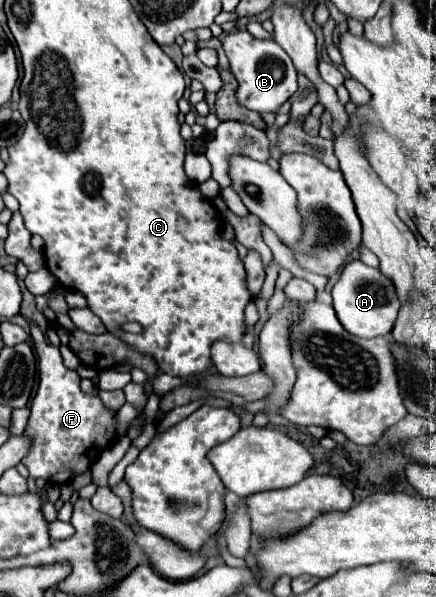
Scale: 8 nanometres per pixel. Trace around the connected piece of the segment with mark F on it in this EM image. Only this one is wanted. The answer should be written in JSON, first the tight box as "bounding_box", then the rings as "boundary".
{"bounding_box":[23,322,115,484],"boundary":[[[29,322],[29,328],[39,356],[39,388],[31,402],[31,418],[25,428],[25,434],[33,438],[33,444],[31,452],[23,458],[23,464],[33,478],[45,478],[51,484],[65,484],[83,474],[115,440],[115,412],[105,408],[99,396],[83,394],[79,374],[63,364],[59,348],[45,342],[45,336],[35,322]]]}

